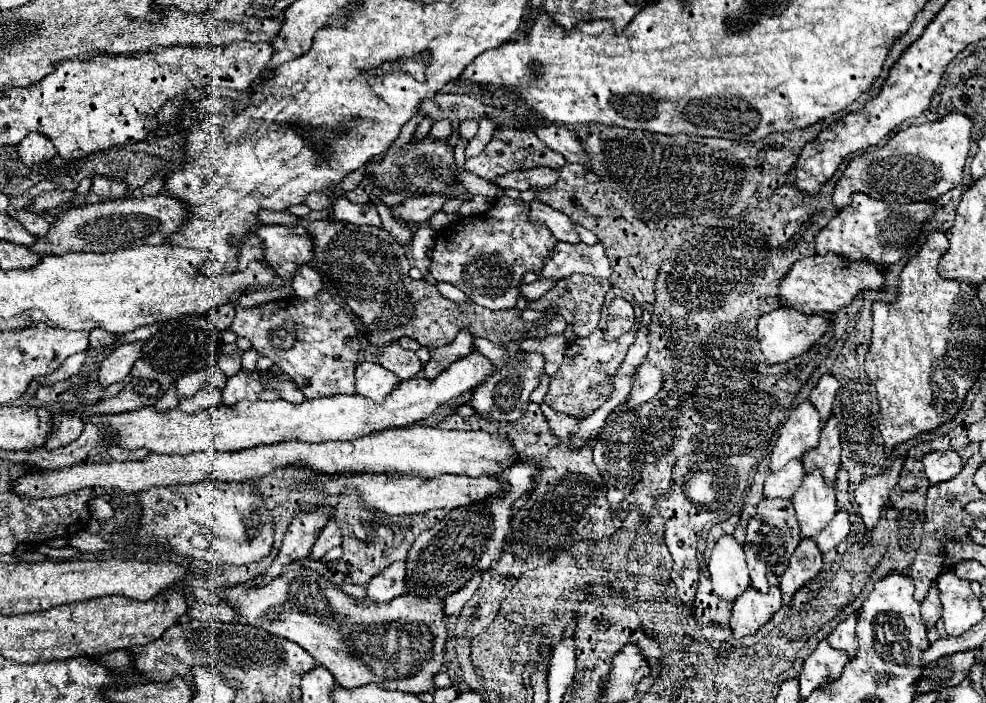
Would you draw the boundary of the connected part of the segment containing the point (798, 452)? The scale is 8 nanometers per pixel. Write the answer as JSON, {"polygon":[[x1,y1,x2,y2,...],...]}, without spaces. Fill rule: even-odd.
{"polygon":[[804,400,796,410,790,412,786,424,780,430,776,446,772,450,770,468,780,470,788,460,802,458,806,450,816,446,822,430,820,414,810,400]]}

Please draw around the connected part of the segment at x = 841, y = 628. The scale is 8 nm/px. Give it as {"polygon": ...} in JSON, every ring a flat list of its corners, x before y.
{"polygon":[[856,612,848,614,848,616,832,630,832,634,828,636,828,644,830,644,832,648,848,650,850,658,854,658,856,646,858,646,858,638,856,638,856,632,854,632,854,628,856,628,856,618,858,618]]}

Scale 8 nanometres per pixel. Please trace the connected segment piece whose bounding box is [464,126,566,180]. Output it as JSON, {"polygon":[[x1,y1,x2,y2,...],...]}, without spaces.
{"polygon":[[520,126,520,128,498,128,494,130,494,136,490,140,490,144,484,148,484,152,480,156,468,158,466,160,466,170,484,178,484,180,494,180,500,174,506,172,514,172,518,168,536,168,536,166,548,166,548,168,556,168,556,166,564,166,564,156,550,150,544,142,538,140,538,136,528,128,528,126]]}

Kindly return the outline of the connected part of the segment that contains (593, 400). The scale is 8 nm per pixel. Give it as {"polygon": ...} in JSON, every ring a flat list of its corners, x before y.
{"polygon":[[612,288,608,294,606,294,606,304,604,304,604,312,602,312,602,318,596,326,596,330,592,332,592,336,588,338,578,338,574,340,572,344,568,344,568,350,564,354,564,360,558,368,558,372,550,378,550,390,548,394,544,396,544,404,548,404,550,408,558,410,558,412,564,412,564,414,570,414,570,416,578,416,578,418,586,418,590,416,608,396,610,396,610,390,612,390,612,374,618,370,618,366,622,364,628,348,632,346,634,342,634,334,638,330,638,324,640,324,640,316,636,318,636,326,630,328,624,336,620,336,618,340,614,342,606,342,602,336,604,336,604,330,606,330,606,316,608,316,608,304,612,302,612,298,618,298,620,296,620,290,618,288]]}

